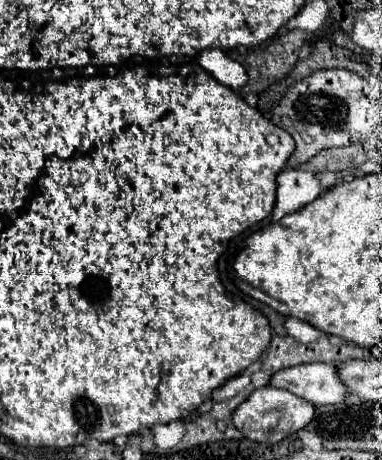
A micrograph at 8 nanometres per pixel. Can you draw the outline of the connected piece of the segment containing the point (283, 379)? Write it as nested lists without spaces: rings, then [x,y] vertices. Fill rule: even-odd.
[[[324,362],[284,368],[272,376],[270,384],[290,390],[306,400],[314,400],[316,406],[338,404],[350,396],[348,388],[338,376],[338,368]]]

